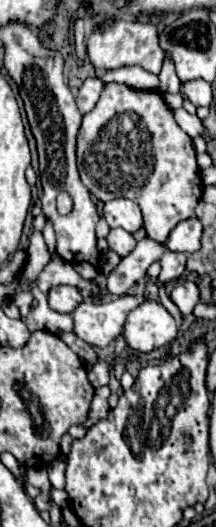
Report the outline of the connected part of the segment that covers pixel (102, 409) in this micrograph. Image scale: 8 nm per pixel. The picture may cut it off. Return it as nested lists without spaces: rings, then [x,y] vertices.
[[[103,386],[95,390],[93,400],[91,402],[91,408],[89,410],[87,420],[82,424],[86,428],[90,428],[96,421],[106,418],[110,406],[108,404],[108,398],[111,395],[111,391],[108,386]]]

